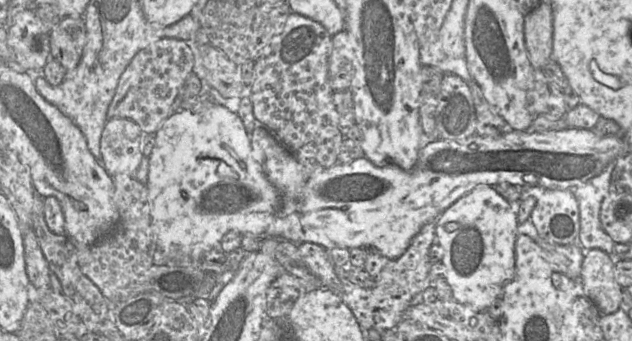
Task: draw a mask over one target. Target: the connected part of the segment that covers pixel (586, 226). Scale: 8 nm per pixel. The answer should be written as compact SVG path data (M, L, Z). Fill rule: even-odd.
M616 160L610 162L598 176L574 188L579 206L579 239L583 250L600 249L607 254L614 252L614 242L603 230L600 221L601 204L610 193L612 172Z

